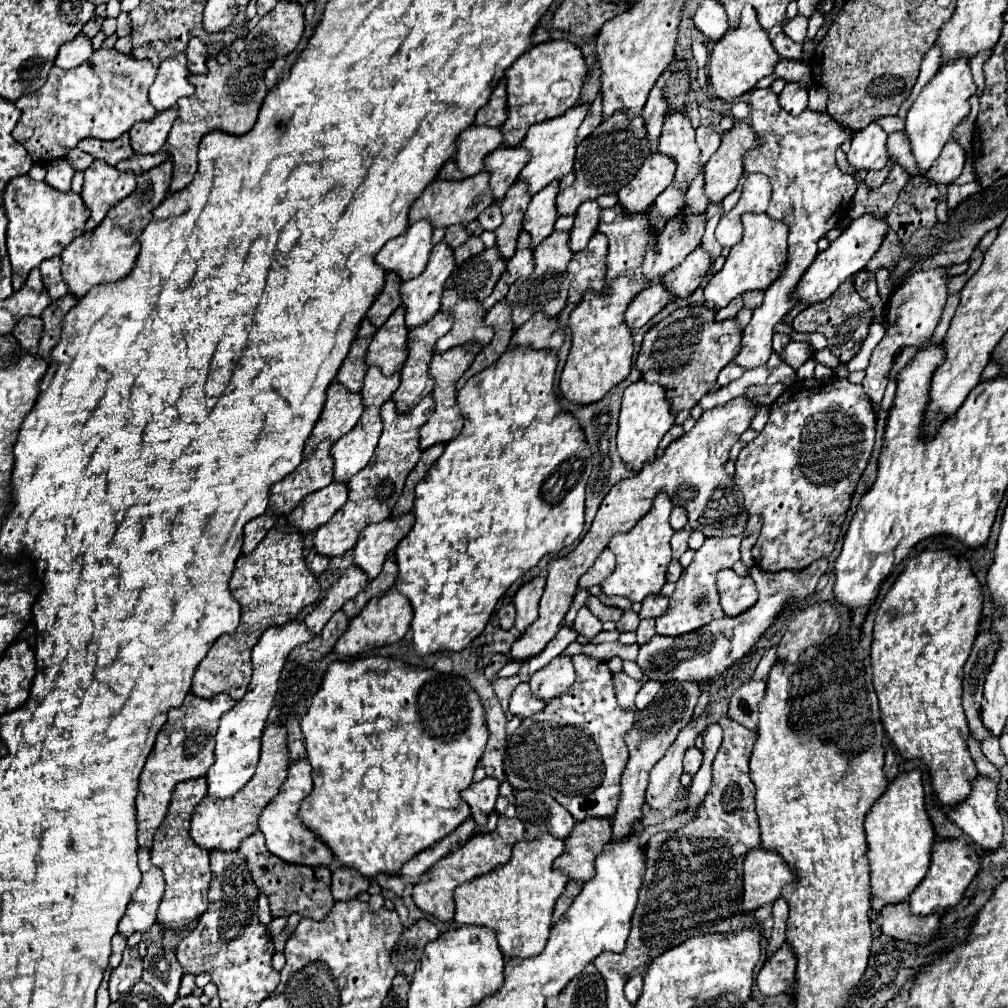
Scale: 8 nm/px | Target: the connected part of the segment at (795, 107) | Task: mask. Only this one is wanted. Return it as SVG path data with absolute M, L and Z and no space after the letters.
M786 83L786 87L778 95L778 101L782 109L790 111L792 115L800 115L808 107L808 91L802 85Z

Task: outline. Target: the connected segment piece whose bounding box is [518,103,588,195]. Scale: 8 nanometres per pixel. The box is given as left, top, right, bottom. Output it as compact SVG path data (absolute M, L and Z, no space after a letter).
M588 103L576 105L568 109L564 115L560 115L560 119L552 119L548 123L536 123L528 129L528 135L524 137L520 147L524 147L530 153L530 161L518 175L518 181L524 181L528 185L530 195L536 195L542 187L546 187L552 181L558 181L560 189L566 189L568 183L574 181L572 167L576 155L576 129L580 127L586 113L588 113Z

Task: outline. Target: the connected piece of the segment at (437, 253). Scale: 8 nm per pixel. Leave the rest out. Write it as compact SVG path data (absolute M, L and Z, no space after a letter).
M442 241L434 245L424 273L400 285L398 293L402 299L402 307L406 309L408 329L424 325L440 311L442 289L452 271L454 271L454 253Z

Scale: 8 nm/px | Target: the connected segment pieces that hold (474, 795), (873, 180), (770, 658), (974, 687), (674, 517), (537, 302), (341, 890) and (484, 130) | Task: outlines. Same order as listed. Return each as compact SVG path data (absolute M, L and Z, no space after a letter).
M486 777L480 783L472 783L460 795L470 805L472 817L476 819L476 823L482 825L482 827L486 825L488 813L494 809L494 803L496 803L496 797L498 797L498 787L500 787L500 783L496 779Z
M884 167L884 169L880 169L880 171L868 171L864 183L868 185L868 189L874 191L874 189L878 189L878 187L882 185L882 181L886 179L886 175L888 175L888 167Z
M774 646L764 654L761 661L759 662L759 664L755 669L752 679L760 680L768 676L772 666L776 662L776 653L777 653L776 647L777 646Z
M980 631L976 637L976 643L972 647L972 653L964 665L964 693L962 693L962 705L968 719L970 735L976 741L982 741L990 735L990 731L984 727L980 717L980 703L982 703L982 689L984 689L984 675L988 673L988 667L992 665L996 651L996 643L992 643L990 631Z
M674 507L674 509L672 509L670 525L672 525L672 529L674 529L674 531L678 531L678 529L682 529L682 527L686 527L686 525L688 525L688 517L686 517L684 507Z
M554 231L552 235L548 235L532 253L534 257L534 271L530 277L518 279L506 293L504 301L510 305L512 309L512 323L514 329L518 329L520 325L524 325L534 313L544 313L546 317L558 317L560 311L566 307L566 297L568 297L568 287L570 287L570 279L568 279L568 263L572 259L572 251L568 247L568 233L566 231Z
M338 867L332 873L332 895L336 901L350 901L358 893L366 891L368 885L370 885L370 881L366 877L362 877L360 873L356 873L354 869Z
M472 125L460 133L456 141L456 165L464 177L472 177L484 169L482 159L502 145L500 129Z

